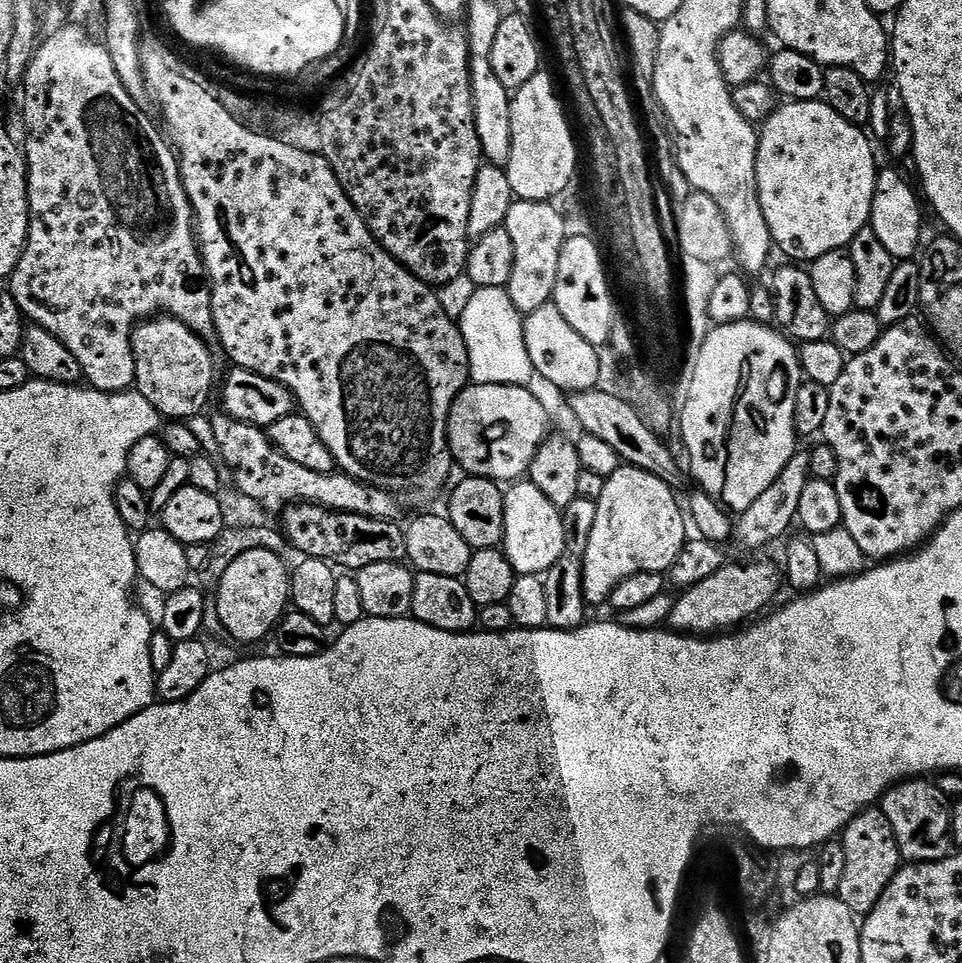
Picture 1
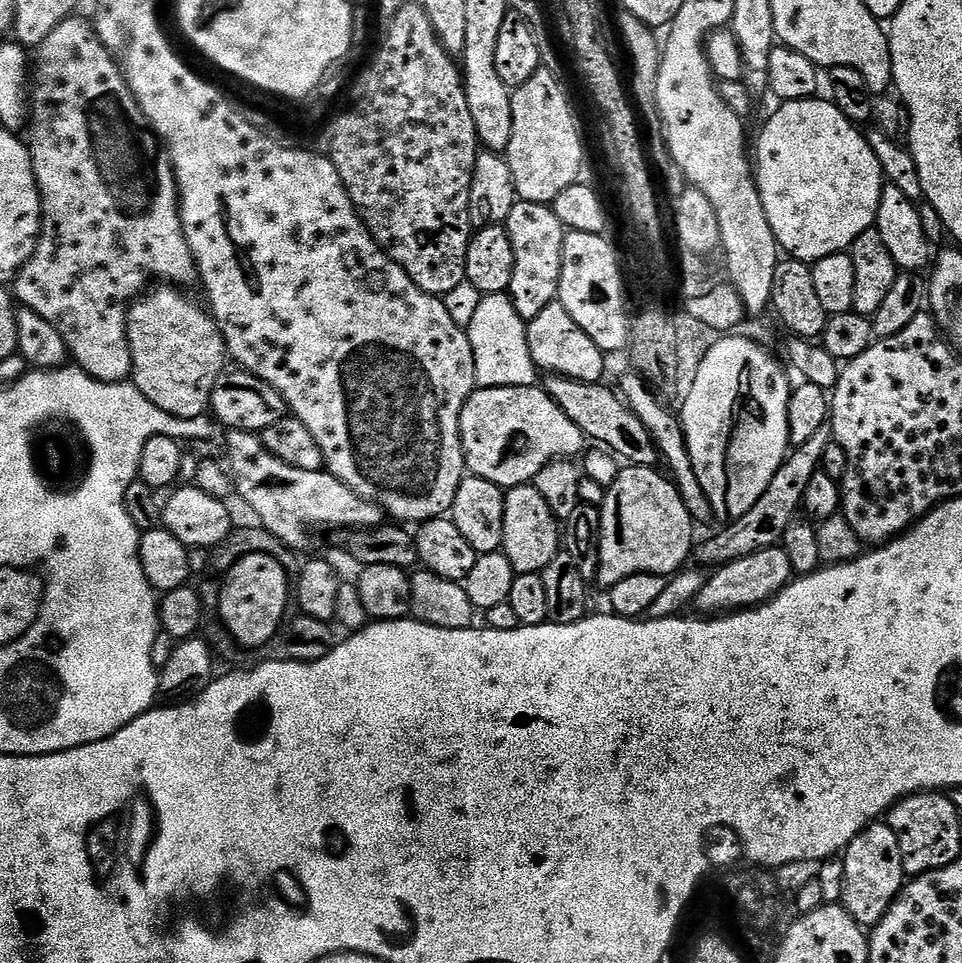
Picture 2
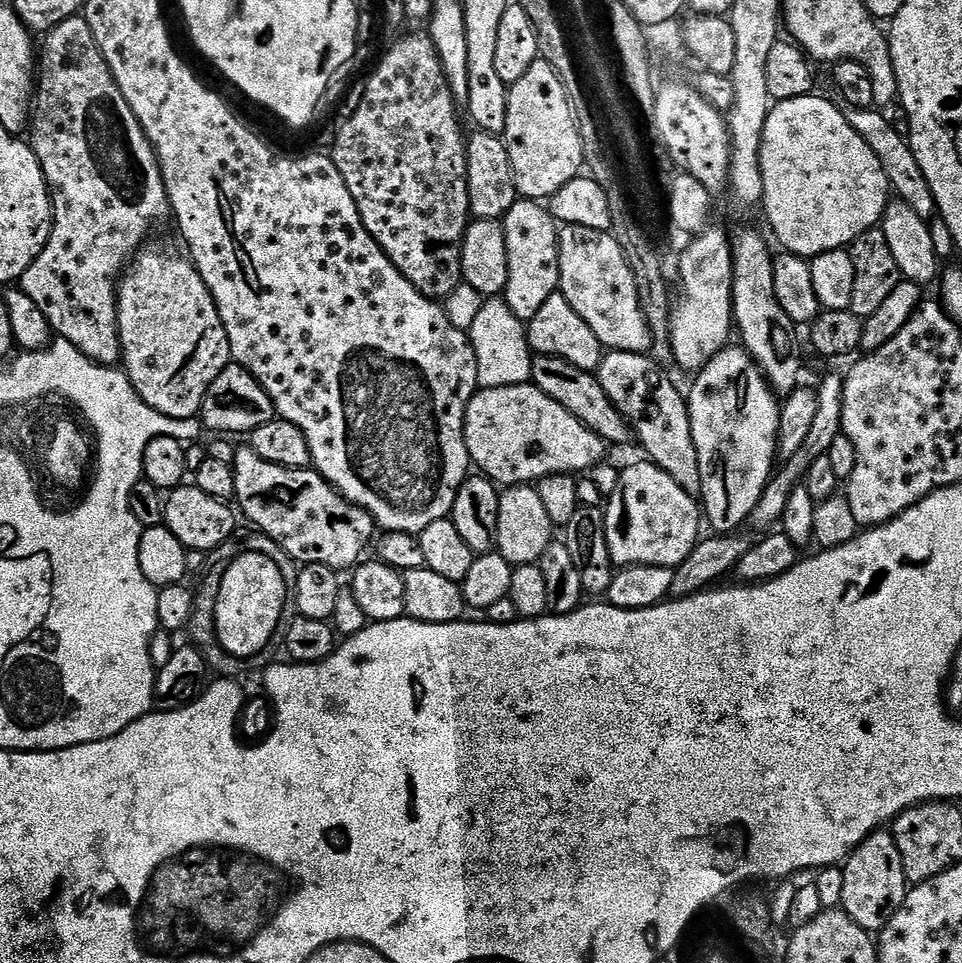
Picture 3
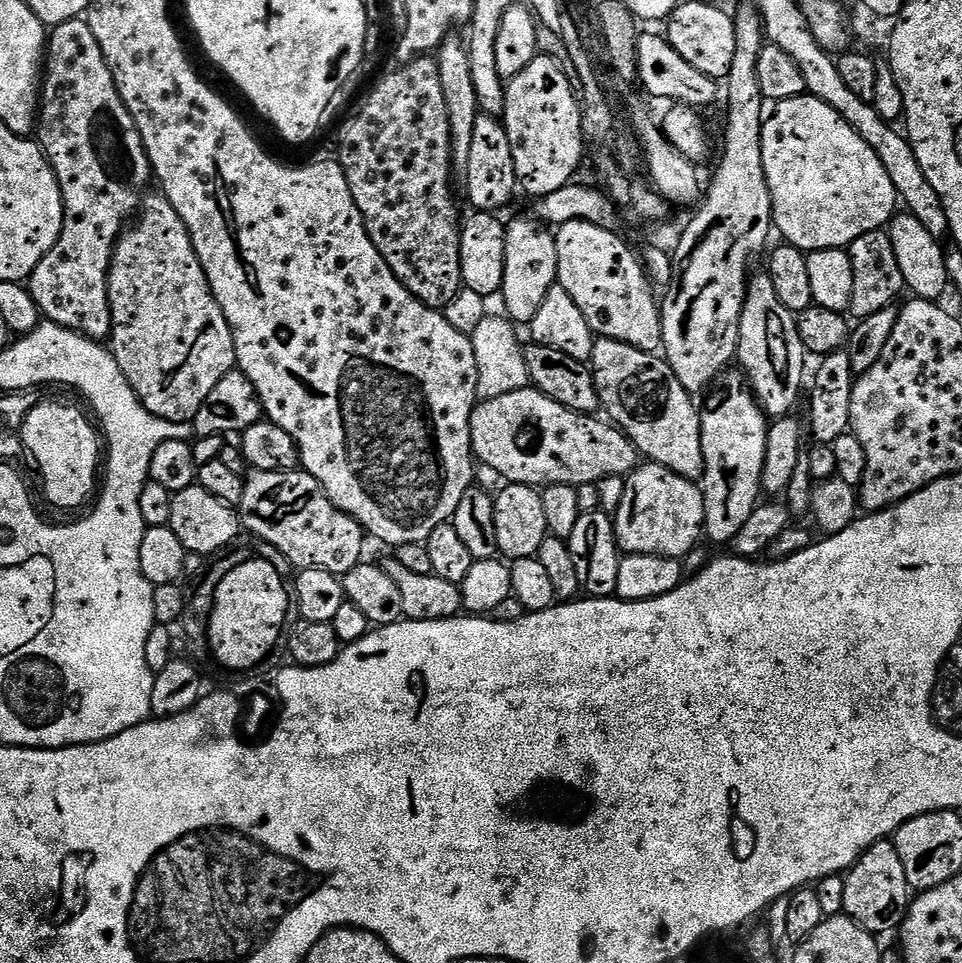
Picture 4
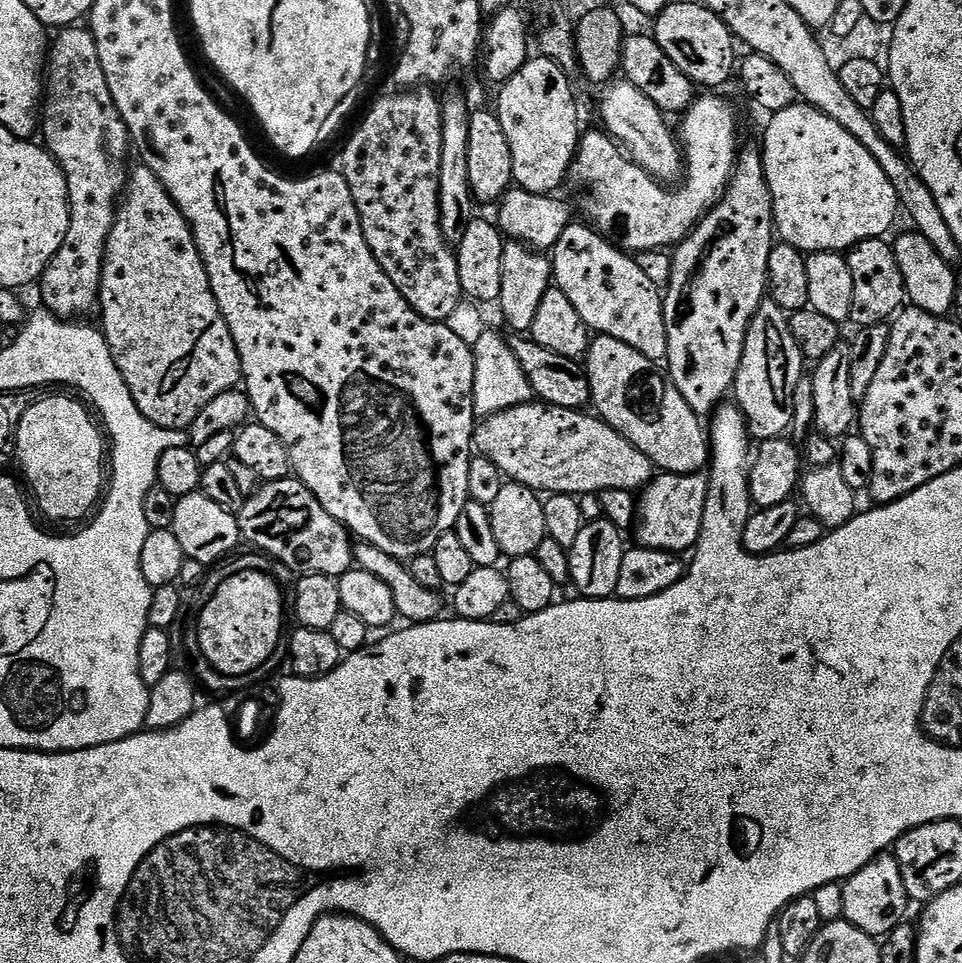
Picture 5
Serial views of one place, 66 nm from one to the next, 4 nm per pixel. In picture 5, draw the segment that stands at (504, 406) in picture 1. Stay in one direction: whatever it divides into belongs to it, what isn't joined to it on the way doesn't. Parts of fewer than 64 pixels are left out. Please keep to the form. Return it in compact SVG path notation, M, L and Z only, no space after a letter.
M543 402L519 404L487 417L477 427L474 444L479 455L481 452L494 467L501 468L509 481L524 484L537 494L579 498L611 488L631 493L647 488L654 475L652 460L609 424L586 413Z

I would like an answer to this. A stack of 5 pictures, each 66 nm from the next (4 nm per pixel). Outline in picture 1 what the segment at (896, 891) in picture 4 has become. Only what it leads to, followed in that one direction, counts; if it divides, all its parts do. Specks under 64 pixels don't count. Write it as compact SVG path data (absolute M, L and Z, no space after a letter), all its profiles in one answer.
M873 806L858 813L845 826L842 843L846 854L846 866L843 867L838 895L853 916L863 918L870 910L874 910L874 906L878 906L878 898L882 898L886 886L890 886L894 874L902 866L898 838L894 838L890 818L886 818L886 814L882 814L879 807Z

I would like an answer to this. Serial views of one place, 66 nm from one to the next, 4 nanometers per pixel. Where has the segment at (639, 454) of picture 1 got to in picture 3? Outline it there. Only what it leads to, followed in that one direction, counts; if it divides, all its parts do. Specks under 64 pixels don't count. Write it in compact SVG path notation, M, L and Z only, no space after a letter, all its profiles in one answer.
M536 356L532 361L531 381L536 388L542 390L564 409L570 410L570 414L574 414L588 429L594 430L605 443L609 445L633 443L634 433L631 425L609 402L609 396L602 390L599 379L593 373L578 370L576 366L553 356Z

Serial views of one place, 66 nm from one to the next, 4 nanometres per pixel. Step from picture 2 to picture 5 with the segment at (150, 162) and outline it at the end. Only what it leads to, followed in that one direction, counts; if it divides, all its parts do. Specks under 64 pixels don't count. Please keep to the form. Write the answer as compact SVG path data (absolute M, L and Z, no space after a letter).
M69 26L50 44L50 71L46 76L46 103L42 108L43 143L60 164L68 183L70 202L70 230L46 266L44 275L38 281L38 289L44 295L43 307L61 318L84 318L87 312L96 312L100 298L100 276L104 273L104 241L110 238L112 224L116 221L118 201L123 197L130 179L128 164L128 127L114 106L114 94L106 82L102 62L98 62L98 46L91 31L84 26Z

